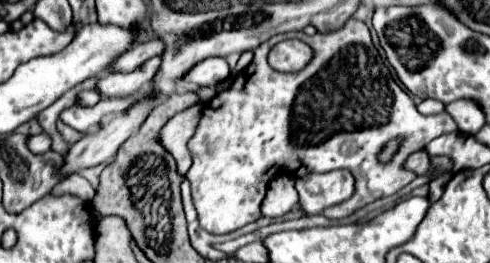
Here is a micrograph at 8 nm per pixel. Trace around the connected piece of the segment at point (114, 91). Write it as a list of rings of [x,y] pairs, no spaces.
[[[152,57],[148,59],[142,67],[130,71],[130,73],[120,73],[120,71],[112,71],[112,73],[106,73],[104,77],[98,79],[96,83],[96,89],[102,97],[106,99],[112,99],[112,97],[126,97],[126,95],[132,95],[136,93],[142,85],[150,83],[152,77],[156,75],[160,67],[160,57]]]

